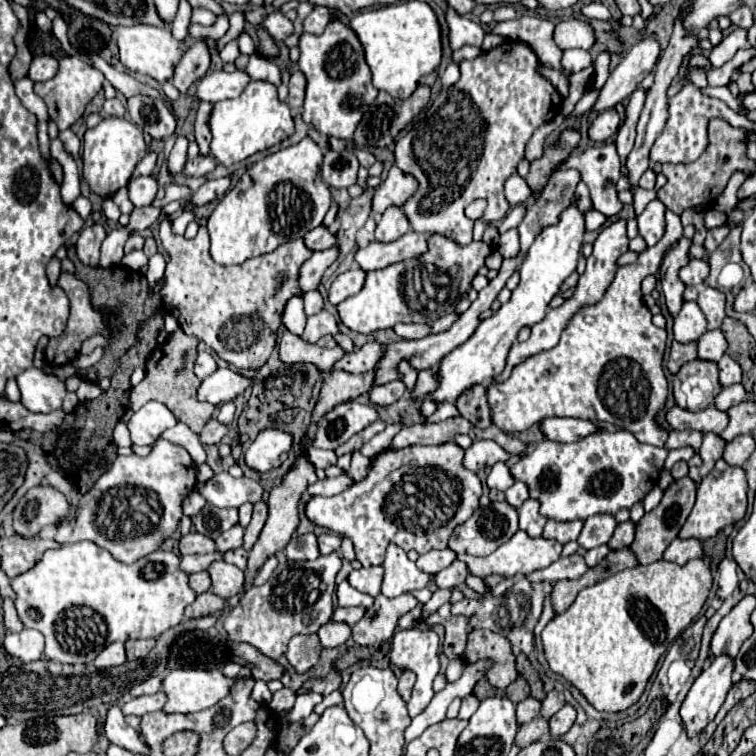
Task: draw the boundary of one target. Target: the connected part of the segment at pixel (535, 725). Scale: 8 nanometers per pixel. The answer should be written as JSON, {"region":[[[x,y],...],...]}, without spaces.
{"region":[[[535,717],[533,721],[529,721],[529,723],[525,723],[525,725],[519,727],[517,737],[515,737],[515,745],[519,749],[523,749],[523,747],[527,747],[527,745],[531,745],[531,743],[547,737],[547,735],[549,735],[549,723],[547,723],[547,719]]]}

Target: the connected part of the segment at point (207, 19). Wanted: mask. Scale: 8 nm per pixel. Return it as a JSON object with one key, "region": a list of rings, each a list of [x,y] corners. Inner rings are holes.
{"region":[[[199,7],[199,9],[193,9],[193,15],[191,15],[191,23],[197,23],[197,25],[203,25],[203,27],[207,27],[207,25],[213,25],[215,23],[215,15],[209,11],[209,9],[203,9],[203,7]]]}

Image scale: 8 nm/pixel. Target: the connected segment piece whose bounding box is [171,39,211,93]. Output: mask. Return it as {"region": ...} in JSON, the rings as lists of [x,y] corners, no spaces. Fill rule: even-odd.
{"region":[[[197,39],[189,49],[183,51],[183,59],[177,63],[171,83],[179,89],[179,93],[185,93],[195,81],[199,81],[209,71],[209,65],[209,45],[205,39]]]}

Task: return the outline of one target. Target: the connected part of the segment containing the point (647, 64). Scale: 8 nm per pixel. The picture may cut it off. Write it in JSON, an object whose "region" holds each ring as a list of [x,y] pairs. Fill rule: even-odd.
{"region":[[[647,37],[633,45],[631,51],[621,59],[621,63],[611,71],[593,109],[603,111],[615,107],[627,95],[631,95],[639,87],[639,83],[655,69],[659,53],[661,45],[653,37]]]}

